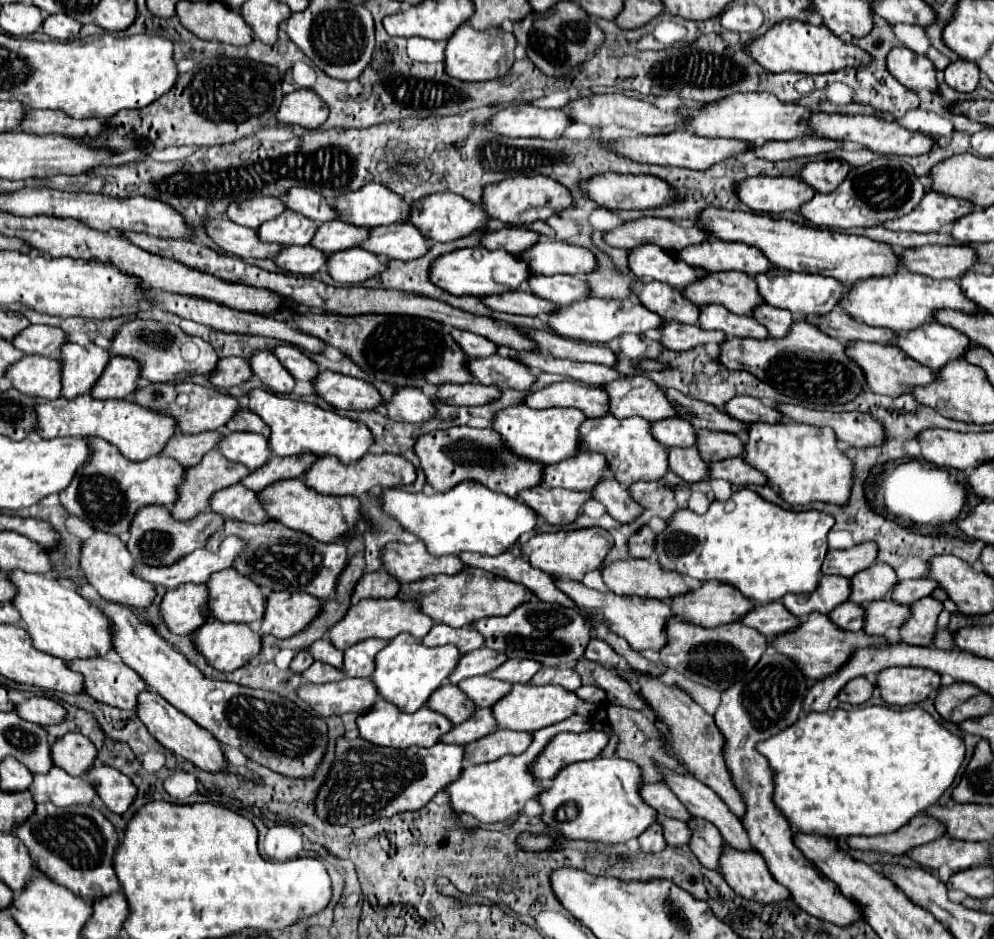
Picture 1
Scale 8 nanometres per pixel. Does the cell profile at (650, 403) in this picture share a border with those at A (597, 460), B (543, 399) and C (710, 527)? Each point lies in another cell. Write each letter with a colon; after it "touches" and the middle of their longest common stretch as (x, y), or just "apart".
A: apart
B: touches (607, 397)
C: apart

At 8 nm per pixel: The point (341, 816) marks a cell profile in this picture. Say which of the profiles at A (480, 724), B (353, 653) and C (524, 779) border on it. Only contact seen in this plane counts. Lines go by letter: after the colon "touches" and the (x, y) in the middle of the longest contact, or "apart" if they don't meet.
A: touches (450, 743)
B: apart
C: touches (454, 779)

